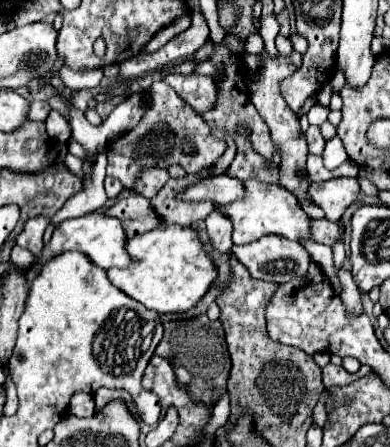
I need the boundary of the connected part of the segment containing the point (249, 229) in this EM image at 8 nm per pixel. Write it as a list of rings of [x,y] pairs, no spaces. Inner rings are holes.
[[[255,179],[243,181],[245,185],[245,197],[237,199],[229,205],[217,205],[215,203],[215,211],[223,213],[225,217],[231,219],[233,223],[233,243],[241,245],[241,243],[251,243],[263,235],[281,235],[287,239],[295,239],[299,241],[299,237],[309,239],[309,217],[307,213],[299,207],[299,201],[293,193],[289,193],[285,187],[281,185],[267,185],[267,183],[259,183]]]

